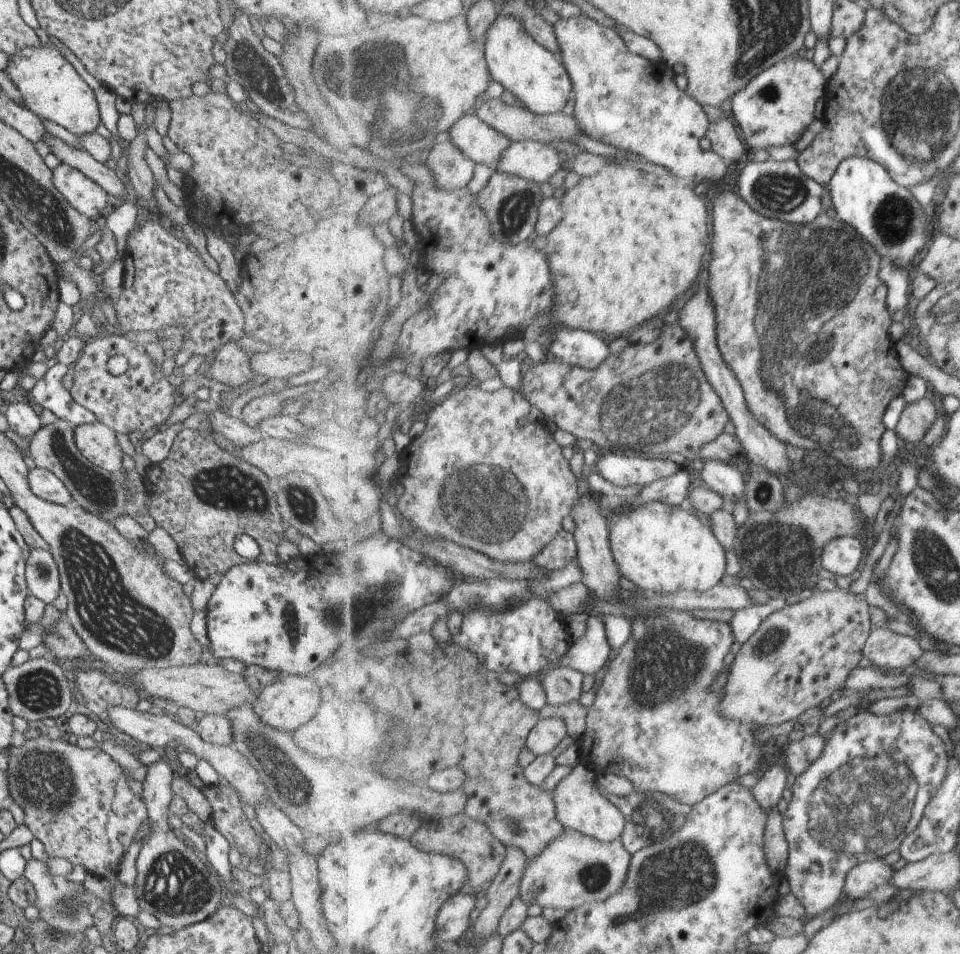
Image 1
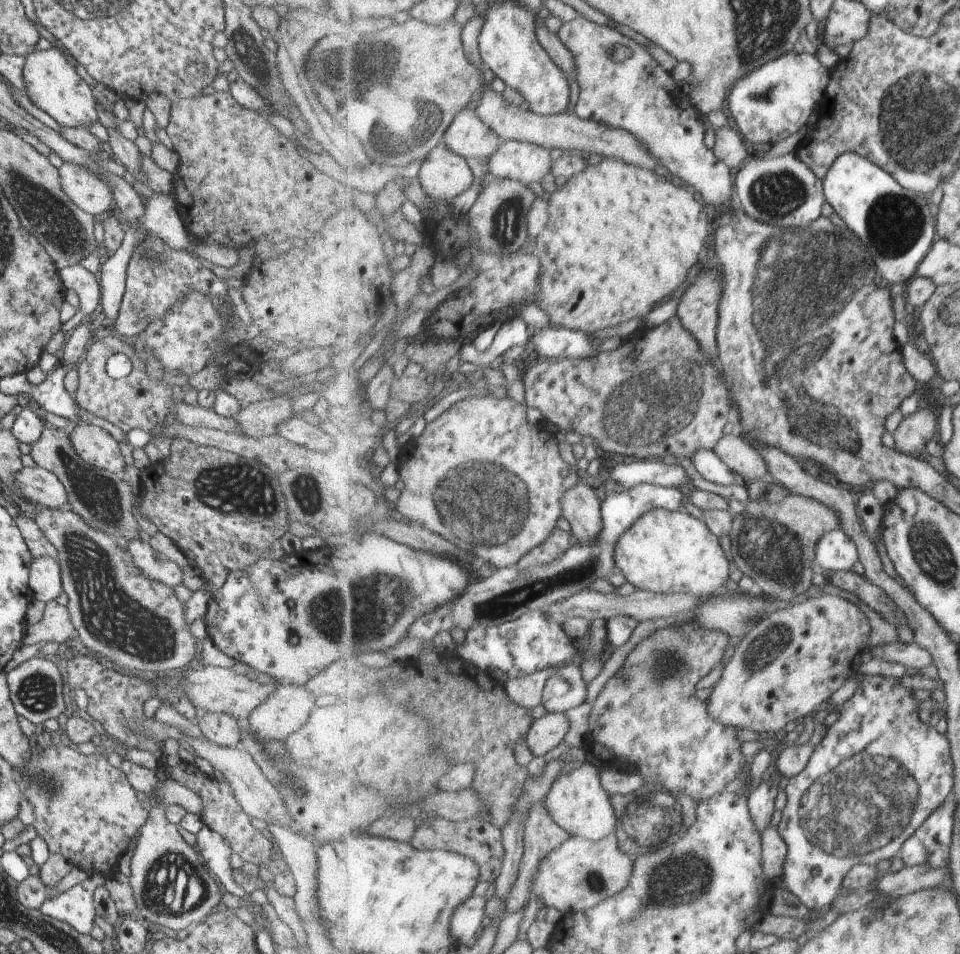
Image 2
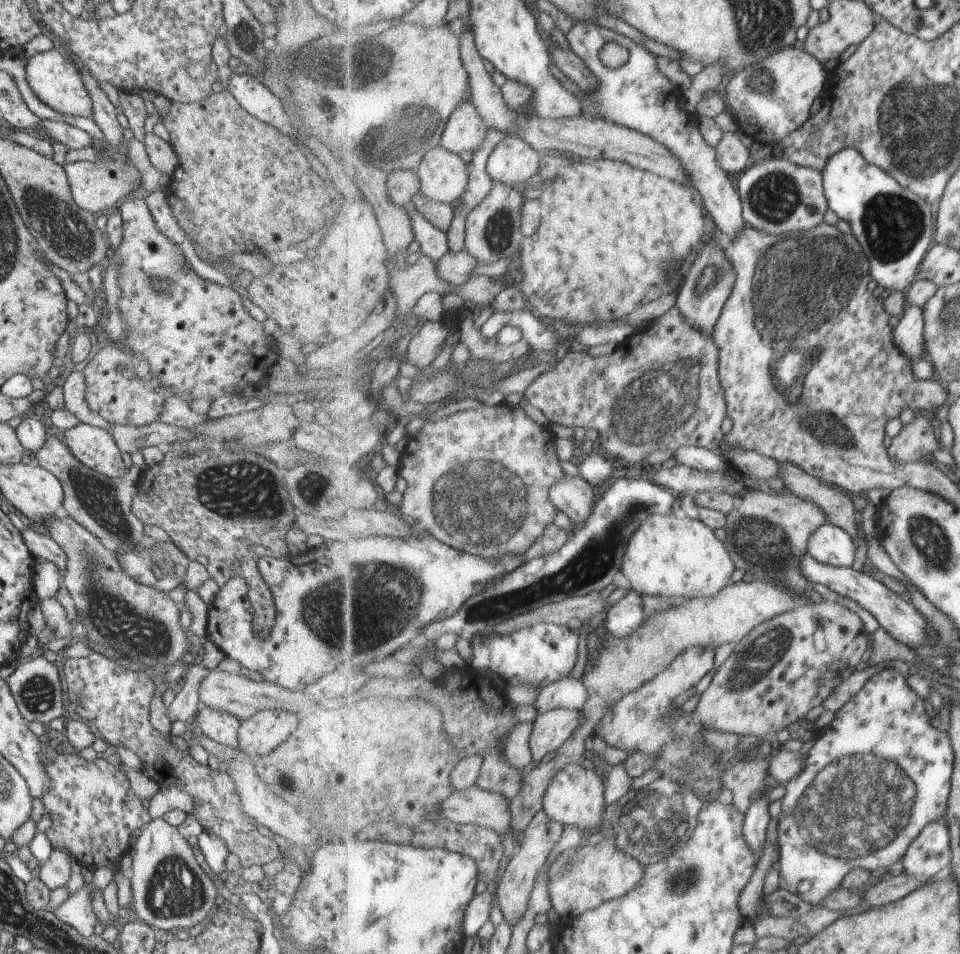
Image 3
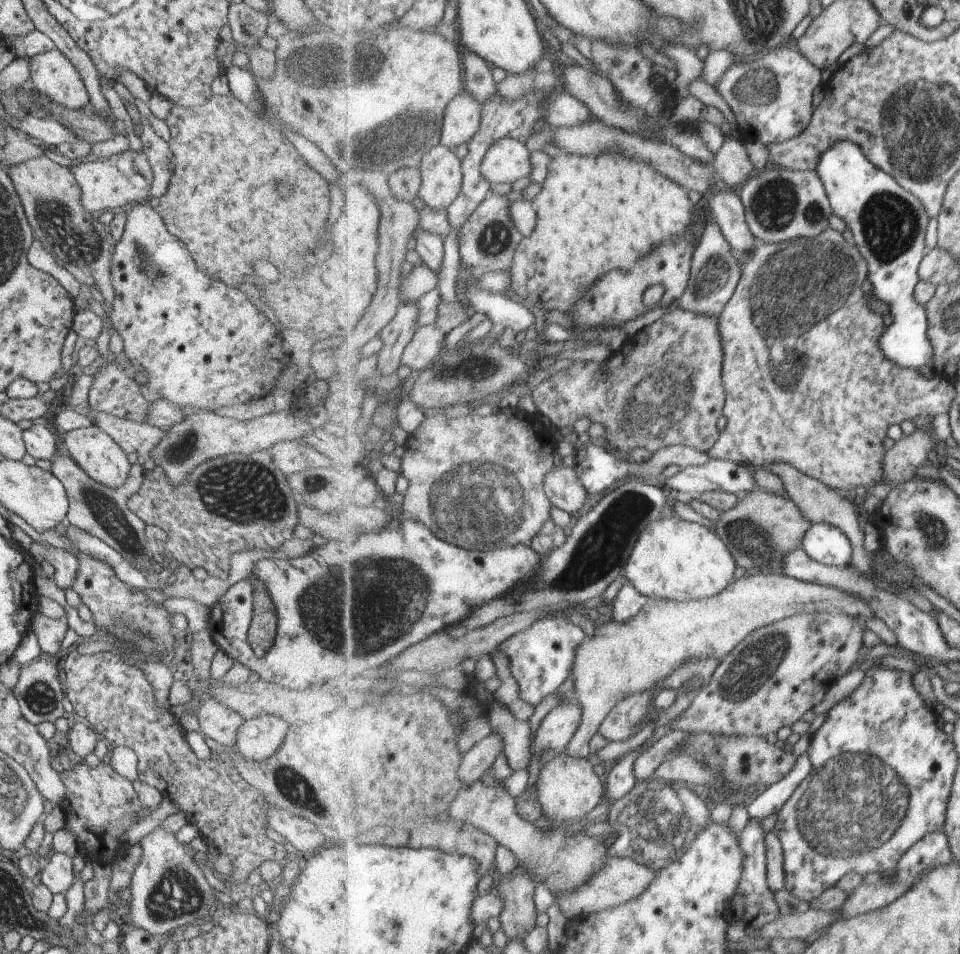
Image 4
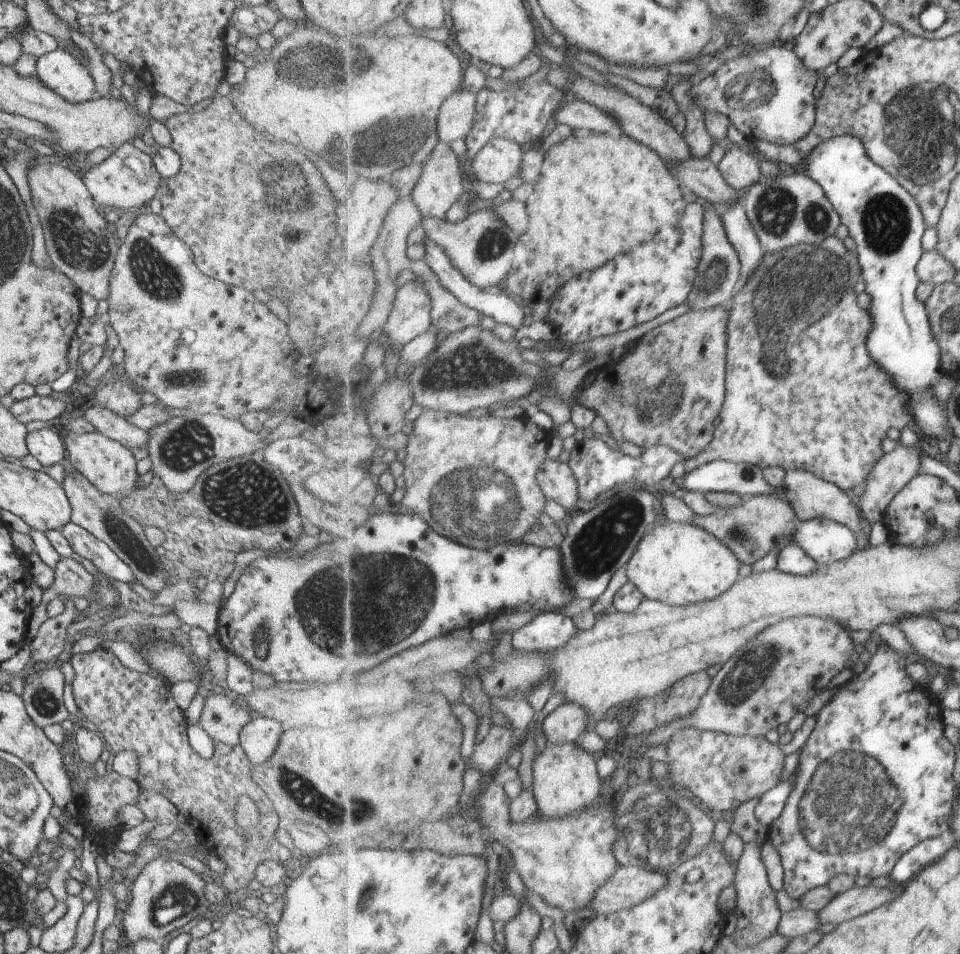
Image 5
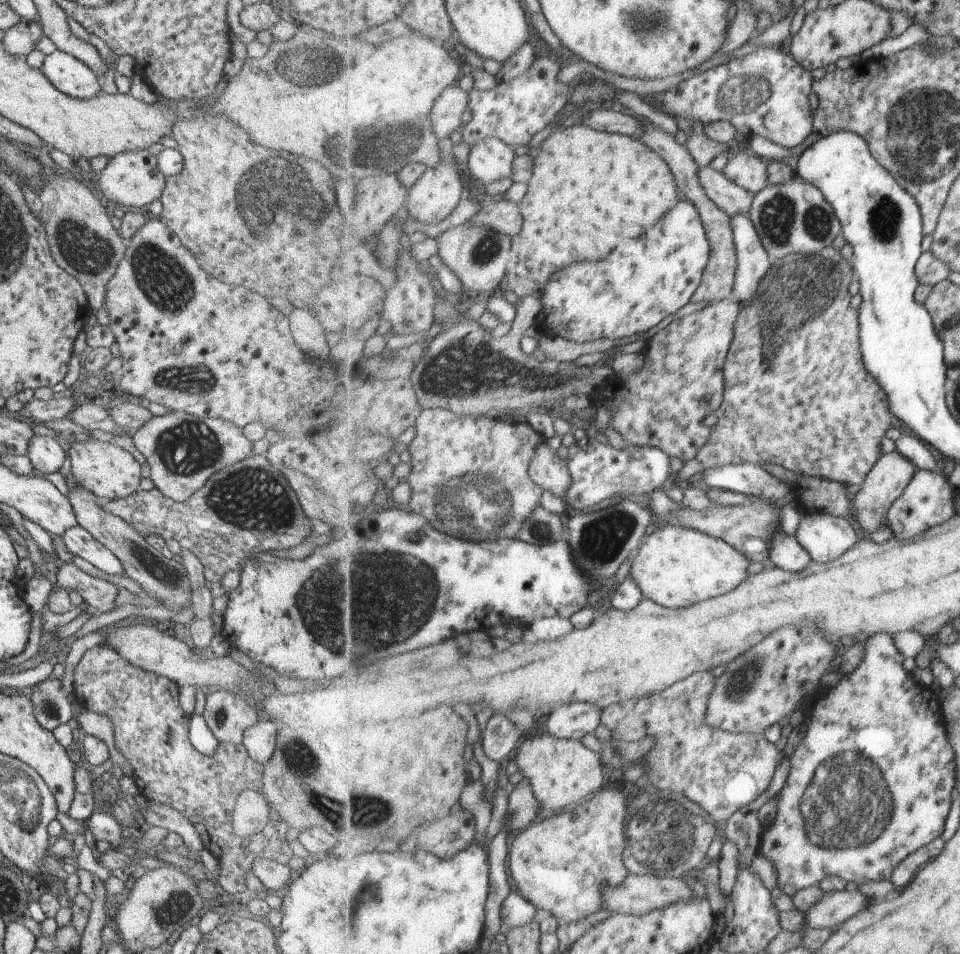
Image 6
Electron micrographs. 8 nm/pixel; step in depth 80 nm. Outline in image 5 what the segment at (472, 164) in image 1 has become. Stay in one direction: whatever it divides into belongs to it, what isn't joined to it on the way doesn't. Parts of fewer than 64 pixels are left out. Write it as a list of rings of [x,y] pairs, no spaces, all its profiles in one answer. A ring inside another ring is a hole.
[[[441,142],[433,155],[429,156],[424,163],[421,164],[421,178],[415,184],[413,192],[409,199],[418,206],[422,218],[427,216],[447,220],[448,210],[459,202],[459,199],[464,195],[463,190],[463,174],[459,170],[459,158],[453,152],[450,143]]]

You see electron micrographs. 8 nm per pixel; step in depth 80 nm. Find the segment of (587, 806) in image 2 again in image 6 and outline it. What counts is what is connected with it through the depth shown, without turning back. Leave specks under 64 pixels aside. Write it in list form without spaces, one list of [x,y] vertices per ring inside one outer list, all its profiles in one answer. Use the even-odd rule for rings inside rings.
[[[548,730],[542,734],[533,731],[527,733],[522,745],[518,746],[514,762],[524,777],[532,784],[535,794],[543,808],[553,813],[561,811],[565,806],[575,806],[581,800],[589,798],[605,788],[605,773],[601,766],[599,753],[589,750],[581,740],[565,740],[557,738]]]

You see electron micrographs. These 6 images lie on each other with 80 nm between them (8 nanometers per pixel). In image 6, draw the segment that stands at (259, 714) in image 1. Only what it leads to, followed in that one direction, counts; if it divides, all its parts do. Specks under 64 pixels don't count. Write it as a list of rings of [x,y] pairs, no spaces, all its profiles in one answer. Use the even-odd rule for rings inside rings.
[[[259,721],[243,731],[241,743],[251,760],[264,765],[274,751],[275,739],[275,723]]]

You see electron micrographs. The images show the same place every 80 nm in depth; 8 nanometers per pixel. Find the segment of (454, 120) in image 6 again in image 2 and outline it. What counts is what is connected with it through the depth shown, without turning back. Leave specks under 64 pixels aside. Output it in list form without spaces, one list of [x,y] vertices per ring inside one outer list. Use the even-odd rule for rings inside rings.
[[[471,106],[465,107],[455,120],[448,126],[444,133],[444,142],[453,152],[468,158],[476,158],[480,161],[489,161],[495,154],[495,151],[501,146],[500,136],[476,113],[476,109]]]

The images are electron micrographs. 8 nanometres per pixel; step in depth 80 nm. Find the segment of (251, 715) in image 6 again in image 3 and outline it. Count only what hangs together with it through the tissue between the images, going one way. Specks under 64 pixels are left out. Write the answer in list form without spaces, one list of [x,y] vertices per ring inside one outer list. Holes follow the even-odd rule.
[[[204,707],[196,715],[195,726],[207,738],[211,738],[217,744],[223,744],[229,748],[236,748],[239,743],[239,726],[243,721],[232,714]]]

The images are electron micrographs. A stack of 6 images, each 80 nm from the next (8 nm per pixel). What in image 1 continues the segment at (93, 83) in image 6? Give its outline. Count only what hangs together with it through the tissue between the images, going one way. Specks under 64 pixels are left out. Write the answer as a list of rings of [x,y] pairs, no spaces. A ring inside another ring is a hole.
[[[55,47],[24,48],[11,56],[11,62],[3,71],[21,93],[23,108],[38,116],[39,120],[47,119],[74,135],[95,132],[100,119],[93,91]]]

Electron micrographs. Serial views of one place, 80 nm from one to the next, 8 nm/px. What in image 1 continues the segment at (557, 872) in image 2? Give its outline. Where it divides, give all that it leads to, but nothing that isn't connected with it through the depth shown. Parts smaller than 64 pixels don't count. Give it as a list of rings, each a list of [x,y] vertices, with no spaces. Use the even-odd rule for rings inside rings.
[[[566,829],[565,834],[561,835],[561,838],[558,838],[553,844],[550,844],[545,852],[542,852],[537,858],[532,861],[527,858],[519,897],[529,904],[537,904],[542,908],[561,908],[561,910],[567,912],[588,903],[607,900],[625,887],[629,878],[632,856],[633,854],[630,851],[623,848],[623,842],[620,839],[604,843],[579,831]]]

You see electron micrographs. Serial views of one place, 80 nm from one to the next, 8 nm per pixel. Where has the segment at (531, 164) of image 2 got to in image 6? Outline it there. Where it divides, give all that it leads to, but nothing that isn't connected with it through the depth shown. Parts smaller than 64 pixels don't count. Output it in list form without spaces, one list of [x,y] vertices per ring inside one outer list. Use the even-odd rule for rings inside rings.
[[[486,138],[470,147],[467,170],[485,184],[510,178],[514,172],[515,147],[500,138]]]

